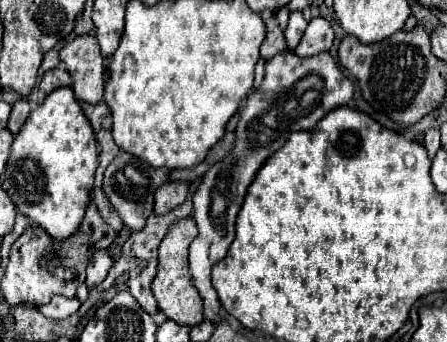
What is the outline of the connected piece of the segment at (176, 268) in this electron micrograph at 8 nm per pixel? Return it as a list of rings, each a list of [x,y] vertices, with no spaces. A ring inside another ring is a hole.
[[[191,216],[181,218],[167,230],[167,234],[159,246],[159,268],[157,268],[153,286],[151,286],[153,294],[157,298],[157,304],[165,312],[165,316],[183,326],[197,326],[205,320],[203,298],[193,284],[193,276],[189,272],[189,260],[187,260],[187,248],[195,240],[195,236],[197,236],[197,226]]]

